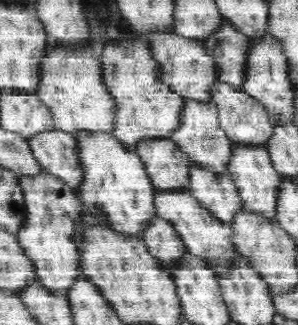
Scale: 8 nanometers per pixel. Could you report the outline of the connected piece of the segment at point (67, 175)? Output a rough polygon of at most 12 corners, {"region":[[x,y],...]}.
{"region":[[53,129],[29,138],[47,174],[81,187],[78,137]]}

